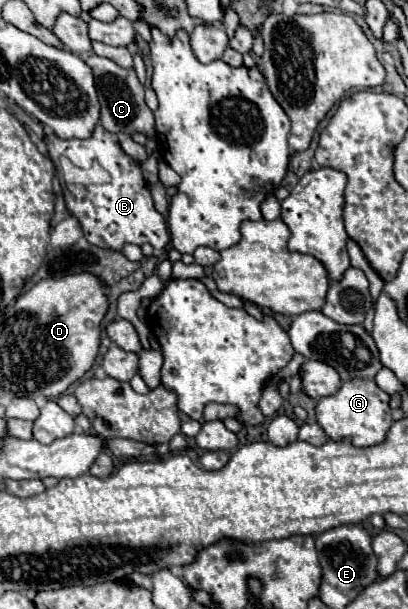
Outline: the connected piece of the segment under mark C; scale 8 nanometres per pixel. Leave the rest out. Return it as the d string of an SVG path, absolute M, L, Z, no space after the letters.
M89 54L87 60L89 68L95 74L95 86L101 102L101 126L109 132L143 132L143 134L155 134L155 122L153 122L153 112L147 108L143 100L143 86L137 80L137 74L133 68L121 68L109 58Z

